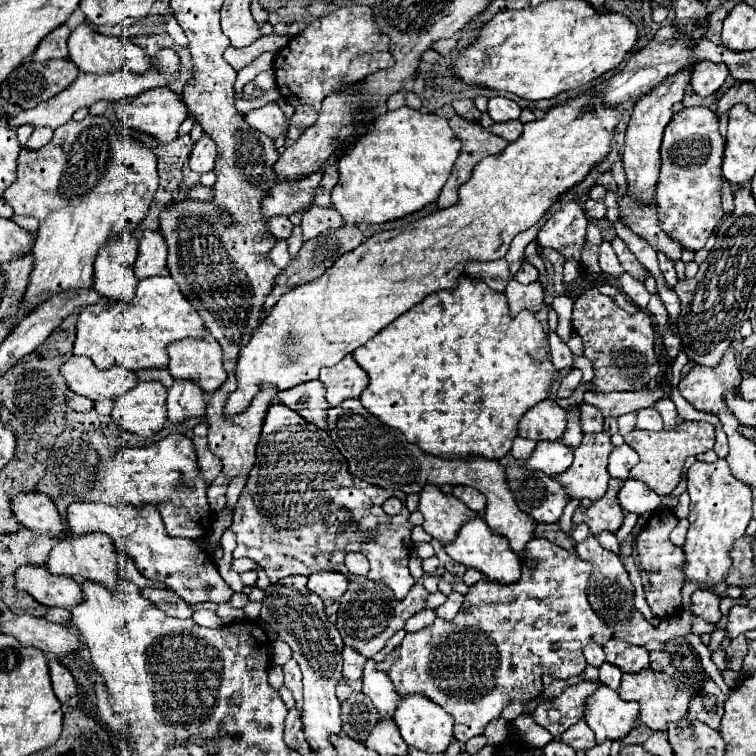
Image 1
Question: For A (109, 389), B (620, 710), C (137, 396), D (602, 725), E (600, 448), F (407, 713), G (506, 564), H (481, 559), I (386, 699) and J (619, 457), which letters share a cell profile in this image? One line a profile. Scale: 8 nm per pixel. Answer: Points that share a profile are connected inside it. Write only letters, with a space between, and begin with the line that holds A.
A
B D
C
E
F
G H
I
J

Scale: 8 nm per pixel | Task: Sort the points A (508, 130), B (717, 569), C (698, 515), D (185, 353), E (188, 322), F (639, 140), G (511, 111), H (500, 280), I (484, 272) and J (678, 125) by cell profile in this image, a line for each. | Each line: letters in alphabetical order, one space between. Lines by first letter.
A
B C
D
E
F
G
H I
J

